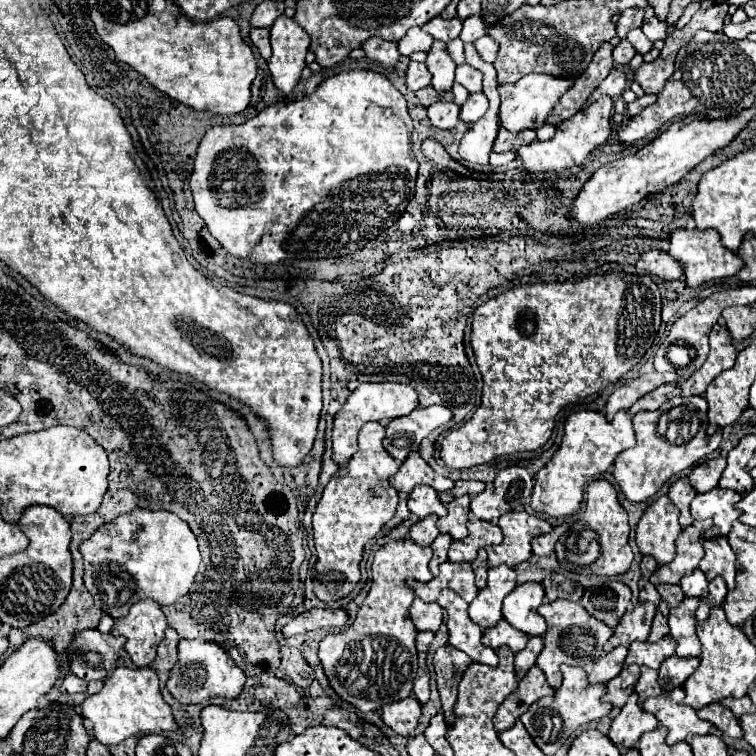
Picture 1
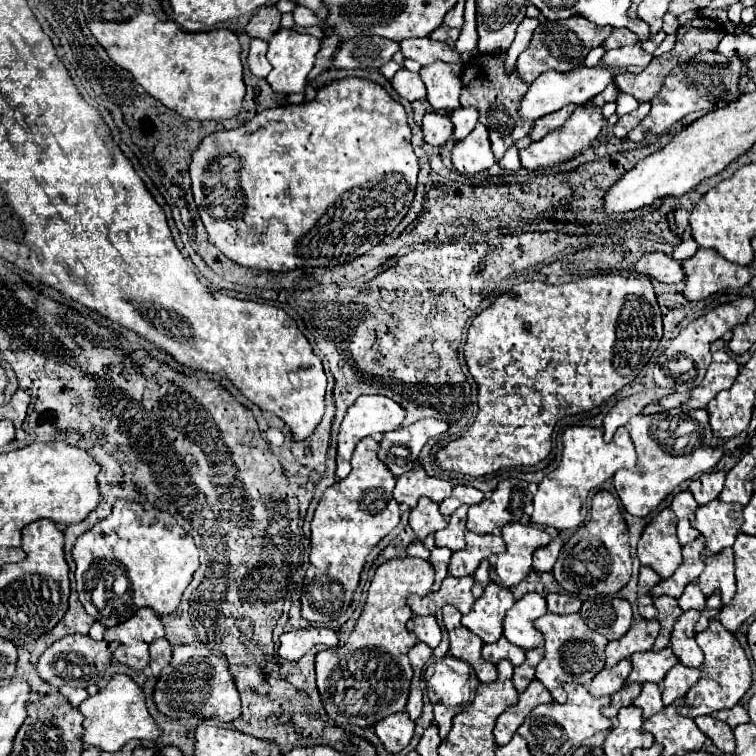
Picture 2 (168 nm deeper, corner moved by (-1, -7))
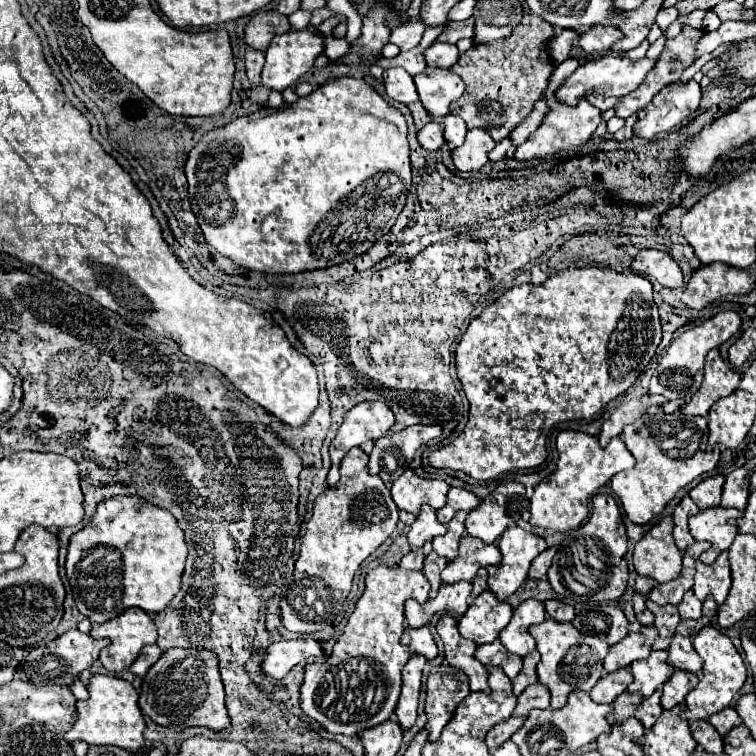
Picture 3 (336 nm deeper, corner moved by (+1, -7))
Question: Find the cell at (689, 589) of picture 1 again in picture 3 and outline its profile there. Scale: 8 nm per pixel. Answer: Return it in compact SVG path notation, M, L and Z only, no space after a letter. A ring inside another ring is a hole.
M686 591L684 599L678 603L678 613L682 619L698 619L700 617L700 611L702 611L702 601L696 599L694 591Z

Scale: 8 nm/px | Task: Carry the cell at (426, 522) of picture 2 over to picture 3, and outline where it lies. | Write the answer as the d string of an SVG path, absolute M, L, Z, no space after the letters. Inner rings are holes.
M424 505L408 531L408 541L414 547L422 547L426 541L432 541L436 535L444 535L446 525L436 519L436 511Z

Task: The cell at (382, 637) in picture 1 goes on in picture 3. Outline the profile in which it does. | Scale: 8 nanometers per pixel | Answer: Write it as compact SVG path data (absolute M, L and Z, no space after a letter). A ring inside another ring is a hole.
M376 567L366 575L364 595L358 599L342 637L324 663L306 665L300 691L300 707L330 733L358 735L364 729L380 725L394 717L402 691L400 671L410 659L410 649L400 643L404 633L404 601L428 599L430 583L422 571L404 571L402 567Z

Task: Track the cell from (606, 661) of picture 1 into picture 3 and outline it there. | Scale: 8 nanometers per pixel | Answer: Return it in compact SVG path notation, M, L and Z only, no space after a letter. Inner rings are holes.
M618 669L614 673L608 673L602 677L602 681L598 681L598 685L594 685L594 689L590 691L590 697L596 703L612 703L620 693L624 693L628 689L628 685L632 683L632 673L630 669Z

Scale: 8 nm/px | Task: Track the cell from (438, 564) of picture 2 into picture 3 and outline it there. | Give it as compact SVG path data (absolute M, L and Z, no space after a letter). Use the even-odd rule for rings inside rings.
M430 553L428 557L426 557L426 561L424 561L424 575L428 577L428 581L430 581L430 585L432 585L432 591L430 591L430 597L434 597L436 593L438 593L438 587L442 585L442 579L440 579L440 573L442 573L442 569L446 567L446 559L444 557L440 557L438 553Z

